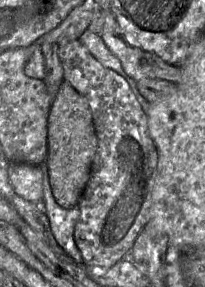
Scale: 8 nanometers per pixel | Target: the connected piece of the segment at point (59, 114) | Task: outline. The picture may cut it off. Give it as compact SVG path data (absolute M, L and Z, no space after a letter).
M63 81L50 105L46 157L51 191L60 207L71 209L79 203L89 180L96 150L97 136L88 102L68 82Z

